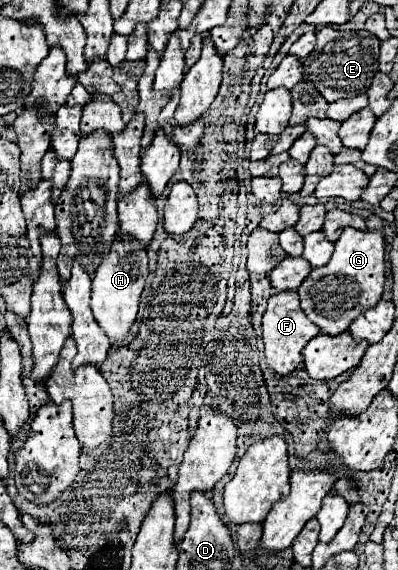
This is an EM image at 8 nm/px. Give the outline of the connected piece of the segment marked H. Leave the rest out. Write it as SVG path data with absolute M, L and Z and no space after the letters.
M115 236L109 254L97 266L91 276L91 310L99 326L107 332L111 342L123 340L137 318L139 310L139 296L145 286L147 278L147 250L135 238L121 238Z

